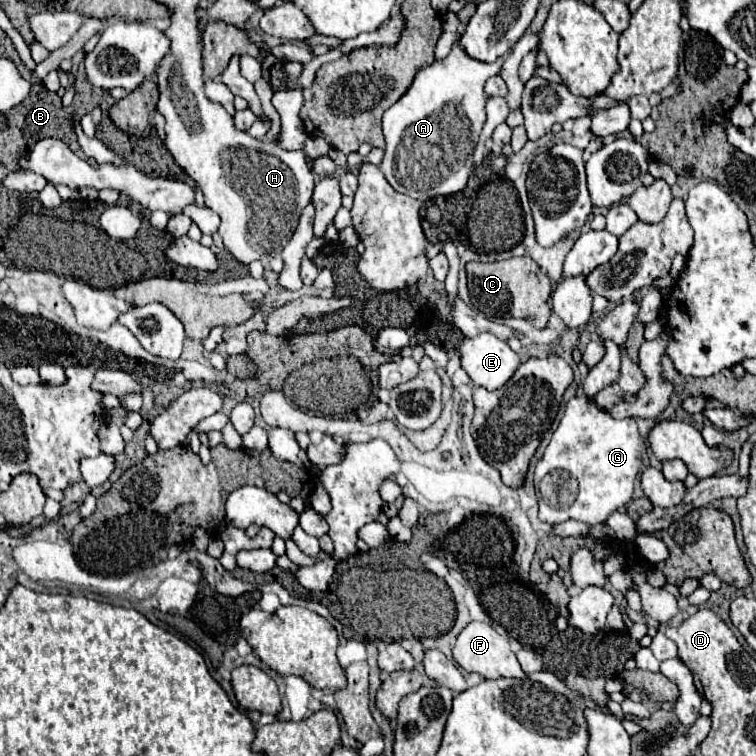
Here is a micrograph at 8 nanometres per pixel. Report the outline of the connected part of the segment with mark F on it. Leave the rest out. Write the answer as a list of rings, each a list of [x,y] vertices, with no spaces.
[[[471,621],[457,637],[457,643],[453,647],[453,659],[459,663],[465,671],[475,671],[485,679],[499,679],[499,677],[519,677],[523,679],[525,673],[515,657],[515,653],[509,647],[509,639],[505,635],[499,635],[491,625]]]

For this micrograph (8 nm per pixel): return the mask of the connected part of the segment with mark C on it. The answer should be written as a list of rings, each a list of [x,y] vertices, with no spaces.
[[[511,257],[495,263],[467,263],[467,287],[471,295],[471,305],[489,317],[521,317],[533,327],[543,329],[551,315],[549,295],[551,281],[539,269],[531,257]]]

